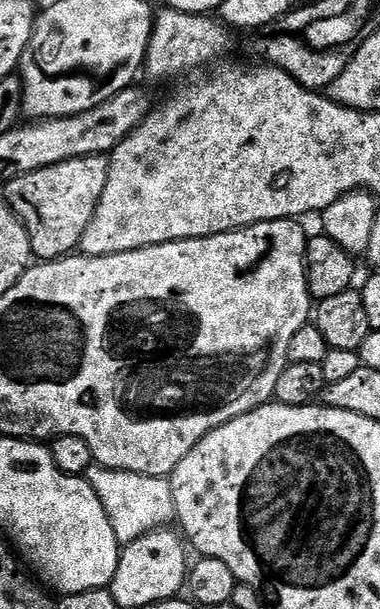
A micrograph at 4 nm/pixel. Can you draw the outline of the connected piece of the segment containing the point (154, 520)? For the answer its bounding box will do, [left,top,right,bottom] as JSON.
[85,466,176,544]

